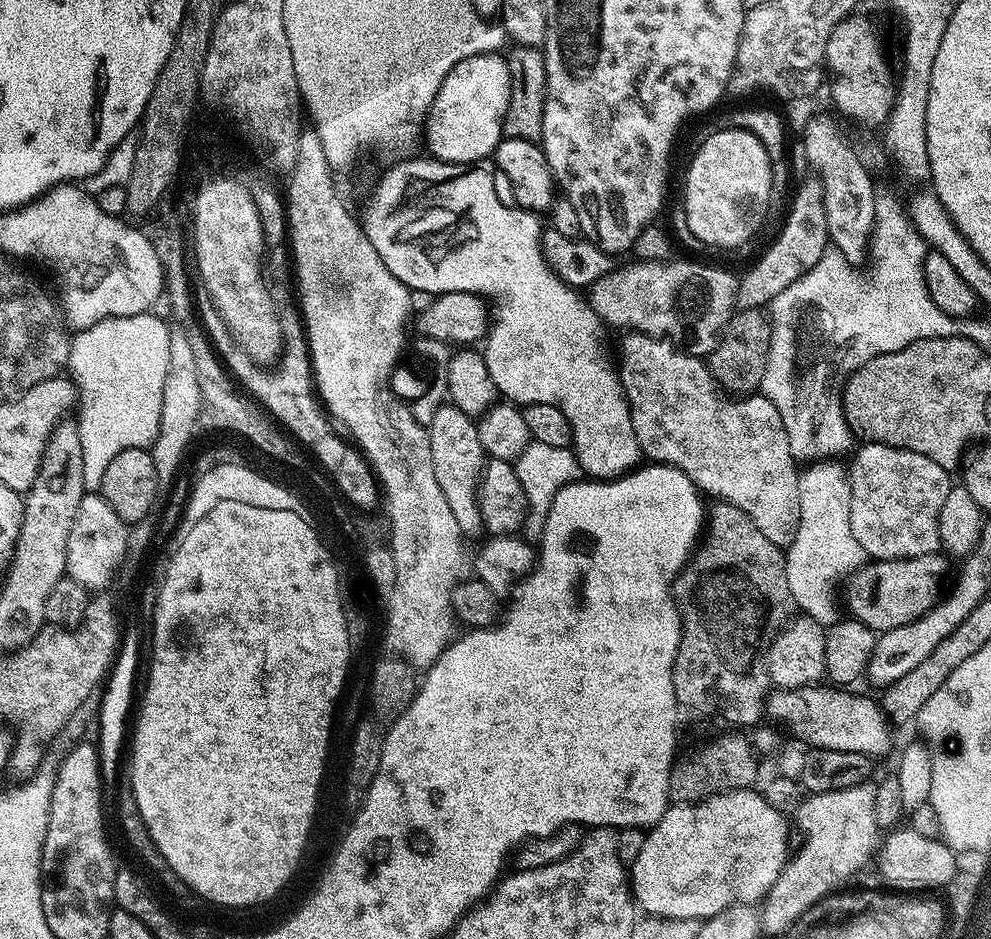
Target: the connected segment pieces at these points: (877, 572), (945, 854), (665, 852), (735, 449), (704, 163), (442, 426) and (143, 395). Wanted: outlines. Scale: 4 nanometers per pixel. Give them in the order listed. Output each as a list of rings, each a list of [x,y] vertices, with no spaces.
[[[939,551],[901,560],[873,559],[847,577],[844,584],[848,584],[844,588],[847,615],[877,634],[922,618],[922,614],[926,614],[941,599],[948,563],[949,557]]]
[[[911,826],[889,831],[879,845],[878,860],[879,856],[881,878],[892,887],[889,889],[900,894],[924,894],[928,892],[927,888],[951,885],[958,871],[957,853],[943,839],[922,838],[922,834],[914,834]]]
[[[756,790],[721,792],[719,796],[710,796],[698,804],[665,807],[662,819],[647,829],[642,851],[630,865],[630,891],[639,911],[660,916],[663,920],[682,918],[703,922],[737,902],[752,906],[755,900],[756,903],[763,901],[790,852],[779,812]]]
[[[629,331],[620,340],[620,360],[618,356],[618,371],[620,374],[620,384],[624,388],[624,393],[628,399],[628,409],[630,410],[630,422],[634,422],[634,434],[638,438],[638,446],[641,453],[649,461],[658,464],[668,464],[671,468],[682,470],[689,478],[696,483],[697,488],[705,497],[720,496],[723,503],[732,504],[740,508],[747,516],[752,517],[753,522],[770,538],[770,542],[781,546],[787,546],[792,541],[792,536],[798,530],[799,524],[799,478],[798,461],[790,450],[792,437],[790,429],[782,424],[781,405],[770,402],[762,394],[744,394],[737,398],[729,394],[724,385],[717,379],[717,374],[701,357],[691,356],[689,352],[667,340],[655,340],[652,336],[647,336],[644,332]]]
[[[720,128],[700,144],[684,180],[684,220],[704,244],[736,248],[764,224],[772,199],[772,164],[754,134]]]
[[[444,402],[434,414],[427,430],[430,438],[430,458],[434,462],[434,478],[438,478],[438,487],[442,494],[446,494],[446,503],[449,504],[461,532],[479,533],[484,523],[480,517],[478,489],[486,457],[482,450],[482,442],[478,442],[476,420],[462,414],[462,410],[458,410],[450,402]]]
[[[156,314],[108,316],[72,336],[68,368],[78,393],[85,489],[99,489],[106,466],[122,450],[151,449],[155,443],[172,338],[173,333]]]

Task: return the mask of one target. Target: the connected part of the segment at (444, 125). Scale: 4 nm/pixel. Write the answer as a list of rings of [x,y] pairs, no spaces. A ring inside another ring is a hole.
[[[500,54],[462,58],[446,74],[428,111],[422,136],[433,157],[443,164],[472,166],[495,153],[504,136],[504,115],[510,102],[510,70]]]

